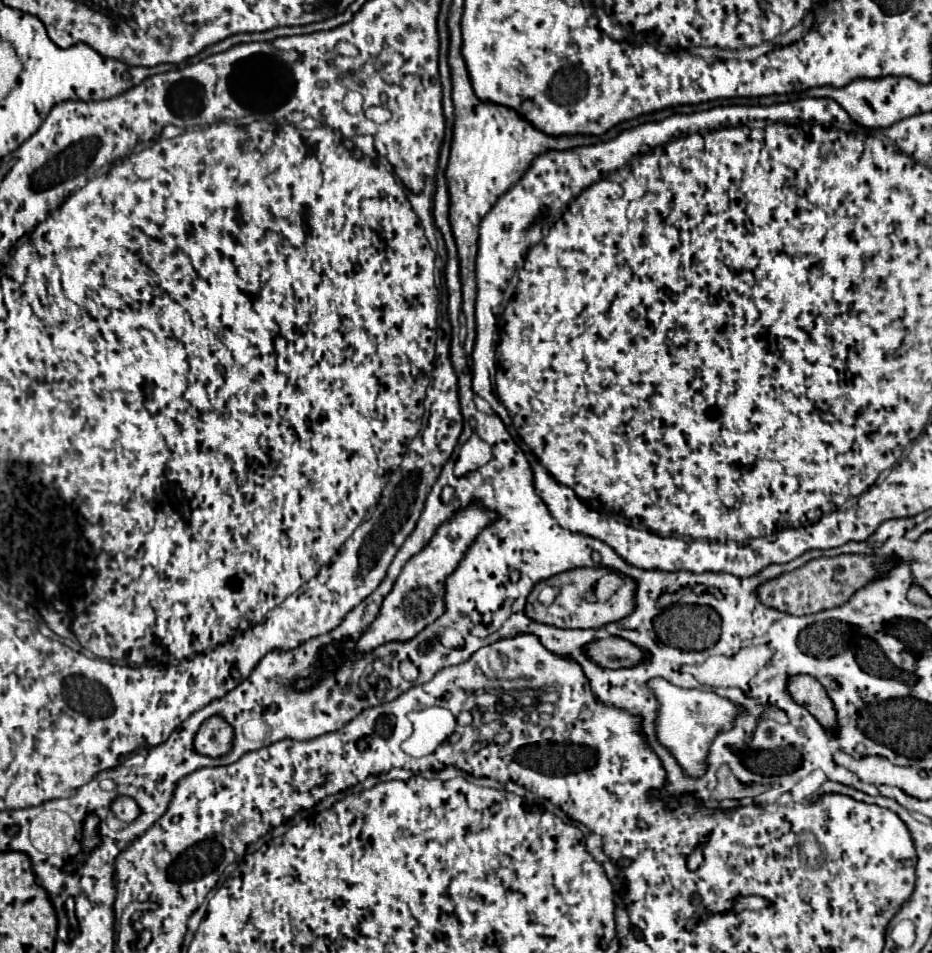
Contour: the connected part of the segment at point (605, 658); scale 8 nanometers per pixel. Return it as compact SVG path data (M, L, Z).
M608 637L594 641L592 645L588 645L588 655L592 657L592 661L608 669L634 667L644 659L648 659L648 653L644 649L622 637Z

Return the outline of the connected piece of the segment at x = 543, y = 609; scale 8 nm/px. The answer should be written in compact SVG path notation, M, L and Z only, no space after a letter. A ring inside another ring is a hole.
M586 567L586 569L570 569L570 571L564 571L560 575L554 575L550 579L544 579L540 581L532 593L528 595L528 603L526 603L526 613L530 619L534 621L540 621L540 623L546 623L546 625L556 625L556 627L564 627L564 629L598 629L598 627L604 627L612 621L620 621L624 617L628 617L632 611L634 611L634 595L636 595L636 581L632 579L626 579L624 585L620 585L616 589L616 593L600 603L596 599L596 593L594 593L594 587L596 587L596 581L606 575L610 569L608 567ZM544 585L548 587L558 587L560 593L556 595L554 603L552 605L542 605L538 601L538 593L544 589Z

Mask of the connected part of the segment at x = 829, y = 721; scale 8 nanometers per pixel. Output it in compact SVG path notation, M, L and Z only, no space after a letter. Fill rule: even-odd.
M808 675L788 677L786 689L796 703L804 705L820 721L820 725L824 725L826 729L836 727L834 705L830 697L824 693L824 687L814 677Z

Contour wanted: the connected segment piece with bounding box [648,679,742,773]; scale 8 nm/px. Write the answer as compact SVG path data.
M664 679L648 681L648 687L660 701L660 717L656 719L656 735L660 737L660 743L672 749L672 755L676 761L680 761L680 765L684 765L684 769L688 769L688 773L700 773L700 765L704 765L712 737L728 729L742 709L716 693L702 689L682 689Z

